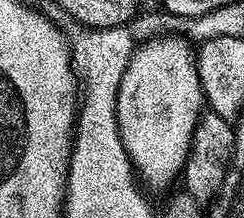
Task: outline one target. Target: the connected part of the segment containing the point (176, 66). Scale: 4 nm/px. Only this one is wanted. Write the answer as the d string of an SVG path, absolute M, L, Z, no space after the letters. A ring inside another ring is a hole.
M161 36L137 47L118 84L116 123L122 136L122 144L133 167L138 171L139 181L147 189L149 186L152 190L162 190L175 178L177 181L181 177L188 159L188 150L192 146L192 133L205 106L202 84L198 80L194 46L187 37Z

